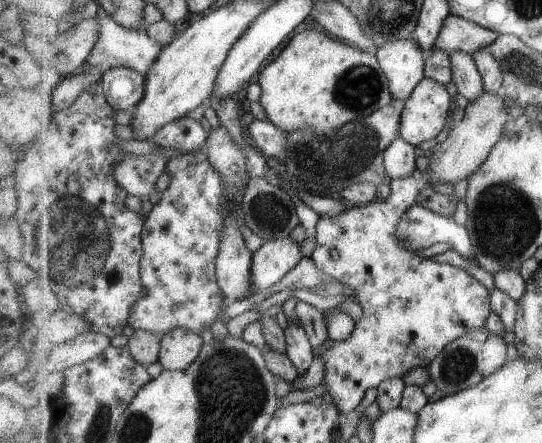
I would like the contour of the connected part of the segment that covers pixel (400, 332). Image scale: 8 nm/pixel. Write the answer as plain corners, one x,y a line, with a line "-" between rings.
406,177
401,179
395,179
391,182
391,192
390,195
383,201
374,201
370,204
365,205
350,205
348,210
344,214
337,214
337,216
320,216
318,223
316,224
316,247
310,256
317,264
317,270
321,270
321,272
325,272
331,280
337,280
337,282
341,282
341,284
345,284
349,290
353,290
354,296
359,300
359,303
363,306
363,316
359,318
359,322
356,323
357,328
353,332
353,335
347,340
341,343
339,342
327,342
325,341
321,347
315,349
316,357
319,359
325,360
325,366
327,366
327,372
325,374
325,384
327,384
327,391
330,396
334,399
336,403
336,408
342,413
347,414
347,412
351,412
351,410
355,410
359,404
361,404
361,400
365,398
365,392
369,390
369,388
377,388
383,380
387,380
387,378
403,378
403,376
407,375
407,372
413,370
413,368
419,367
429,367
431,362
435,358
438,358
451,342
462,338
473,330
473,328
483,328
485,326
485,321
491,315
493,311
493,292
489,292
475,276
471,276
469,272
465,272
465,270
461,270
461,268
455,268
449,264
439,263
433,258
425,258
425,256
420,255
417,252
411,252
411,250
407,250
407,248
401,248
399,246
399,242
397,242
397,236
393,238
393,216
397,216
397,210
409,210
413,205
413,192
417,189
421,188
419,183
415,183
413,177

